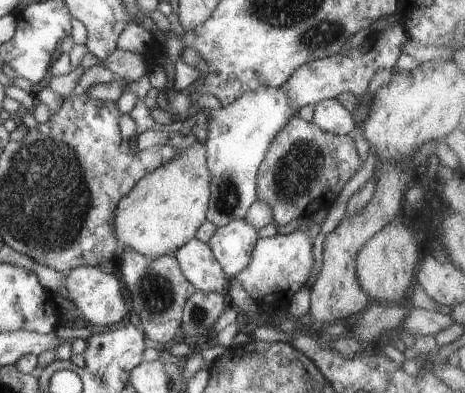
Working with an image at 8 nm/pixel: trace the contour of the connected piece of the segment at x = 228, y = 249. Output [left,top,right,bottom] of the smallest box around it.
[208,219,258,279]

